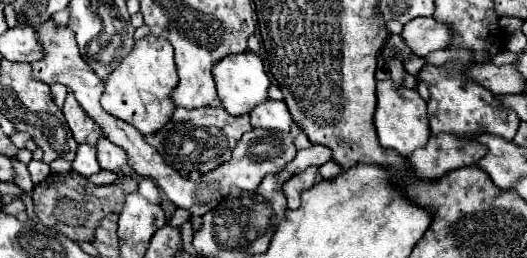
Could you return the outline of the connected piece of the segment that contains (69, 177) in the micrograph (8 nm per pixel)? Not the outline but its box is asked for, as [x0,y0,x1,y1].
[32,170,138,242]

